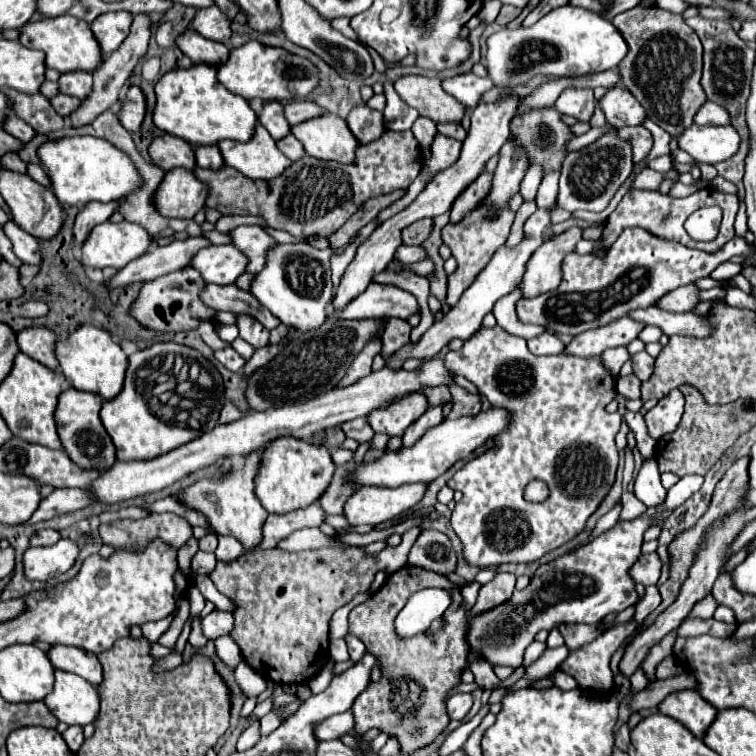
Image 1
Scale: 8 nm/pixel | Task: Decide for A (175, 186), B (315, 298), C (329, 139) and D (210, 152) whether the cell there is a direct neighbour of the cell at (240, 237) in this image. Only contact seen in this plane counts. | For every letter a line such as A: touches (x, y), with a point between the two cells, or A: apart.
A: apart
B: touches (266, 258)
C: apart
D: apart

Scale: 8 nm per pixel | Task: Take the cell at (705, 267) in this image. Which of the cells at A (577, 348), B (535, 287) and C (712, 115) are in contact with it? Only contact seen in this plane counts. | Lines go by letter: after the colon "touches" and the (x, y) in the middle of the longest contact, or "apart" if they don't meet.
A: touches (600, 325)
B: touches (559, 282)
C: apart

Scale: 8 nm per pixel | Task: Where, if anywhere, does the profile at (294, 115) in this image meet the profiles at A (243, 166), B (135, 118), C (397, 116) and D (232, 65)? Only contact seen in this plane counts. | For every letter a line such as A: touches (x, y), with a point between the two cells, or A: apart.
A: apart
B: apart
C: apart
D: touches (294, 99)

